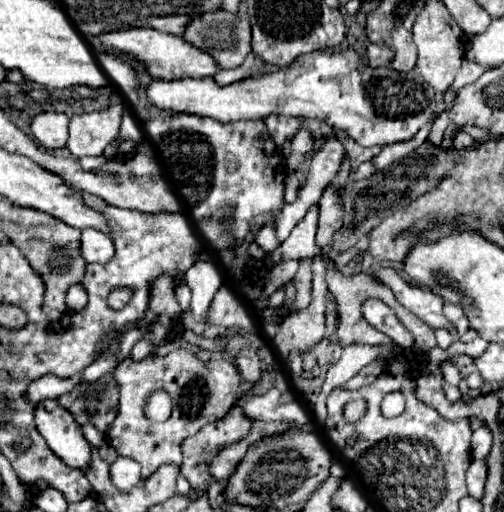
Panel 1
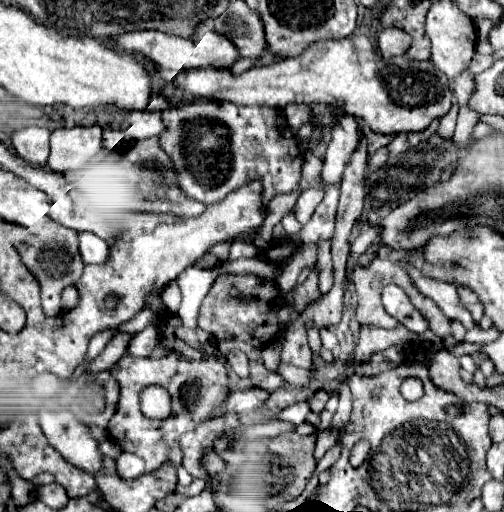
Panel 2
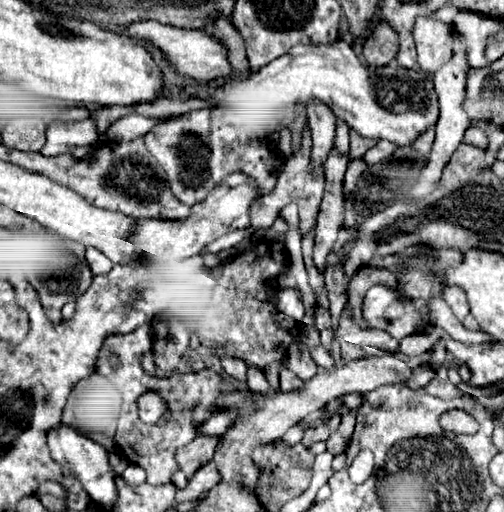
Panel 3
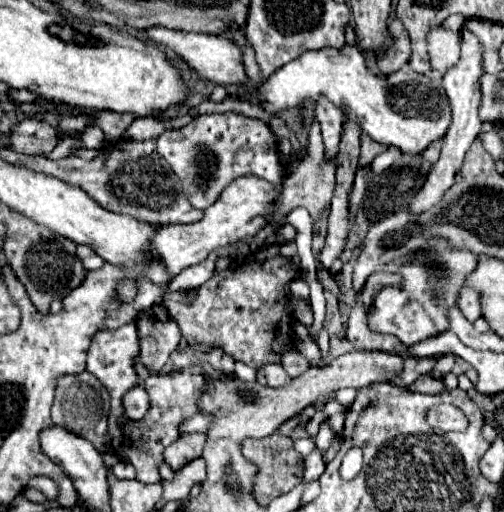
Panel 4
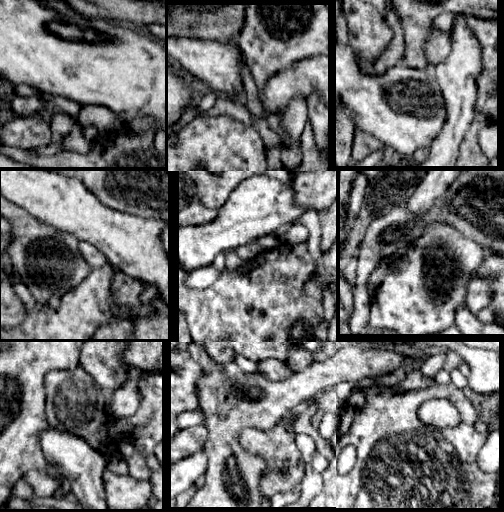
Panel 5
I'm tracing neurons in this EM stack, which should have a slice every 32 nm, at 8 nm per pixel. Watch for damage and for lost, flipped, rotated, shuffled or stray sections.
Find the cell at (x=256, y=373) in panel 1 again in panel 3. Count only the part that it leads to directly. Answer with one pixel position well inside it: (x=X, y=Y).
(x=234, y=368)

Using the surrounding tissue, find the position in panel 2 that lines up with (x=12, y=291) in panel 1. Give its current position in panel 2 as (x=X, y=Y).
(x=10, y=289)

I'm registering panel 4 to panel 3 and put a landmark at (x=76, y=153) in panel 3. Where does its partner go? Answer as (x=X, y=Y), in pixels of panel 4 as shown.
(x=86, y=157)

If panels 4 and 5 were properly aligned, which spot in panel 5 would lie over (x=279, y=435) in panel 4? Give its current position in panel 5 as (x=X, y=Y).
(x=281, y=429)

